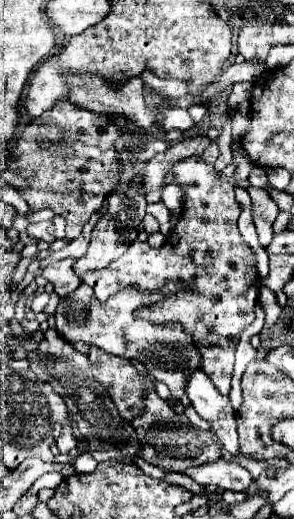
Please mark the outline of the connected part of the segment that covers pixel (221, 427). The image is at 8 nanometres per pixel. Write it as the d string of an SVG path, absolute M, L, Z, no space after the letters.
M203 370L189 372L185 394L189 396L189 402L195 408L195 412L211 424L211 430L221 438L223 446L231 454L237 454L239 446L237 446L235 414L229 404L229 398L217 392L215 384Z

